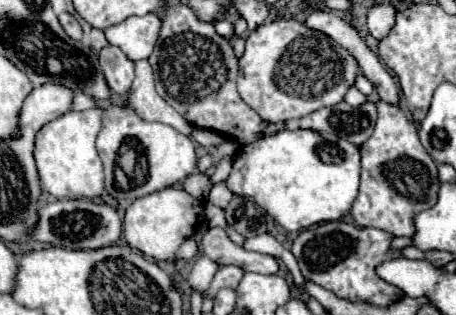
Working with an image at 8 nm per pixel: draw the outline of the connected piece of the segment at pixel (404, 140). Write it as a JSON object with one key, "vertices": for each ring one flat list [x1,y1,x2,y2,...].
{"vertices":[[378,112,374,134,360,146,362,180,360,194,352,206,352,216,358,226,372,226,392,236,412,238,416,234,414,216,428,210,438,200,440,178,438,166,426,154,418,140,412,120,392,120,394,112]]}

